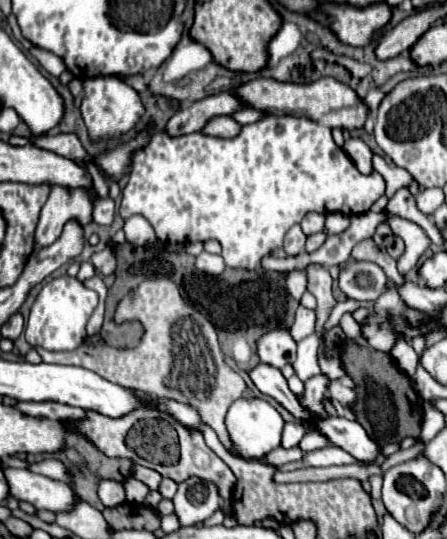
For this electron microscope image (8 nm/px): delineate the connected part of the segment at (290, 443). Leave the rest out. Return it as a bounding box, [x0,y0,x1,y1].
[281,423,313,449]

